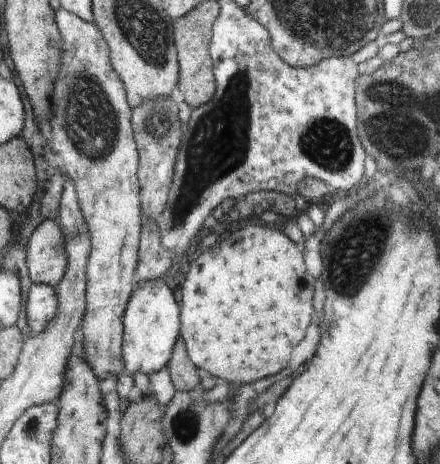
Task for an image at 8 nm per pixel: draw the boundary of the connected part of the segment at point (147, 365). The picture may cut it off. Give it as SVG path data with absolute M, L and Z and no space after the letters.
M154 279L137 286L122 319L122 360L134 376L141 372L151 375L167 367L180 335L180 310L166 282Z

